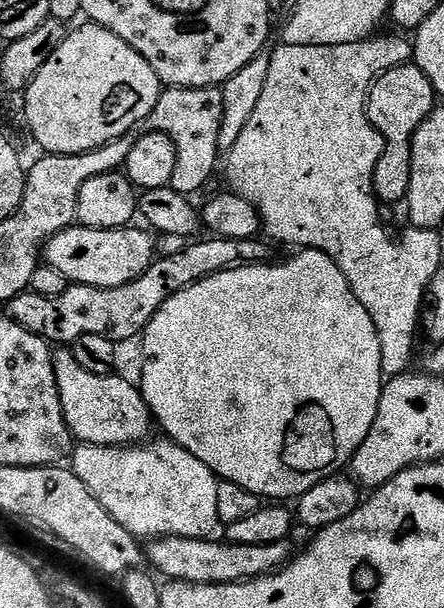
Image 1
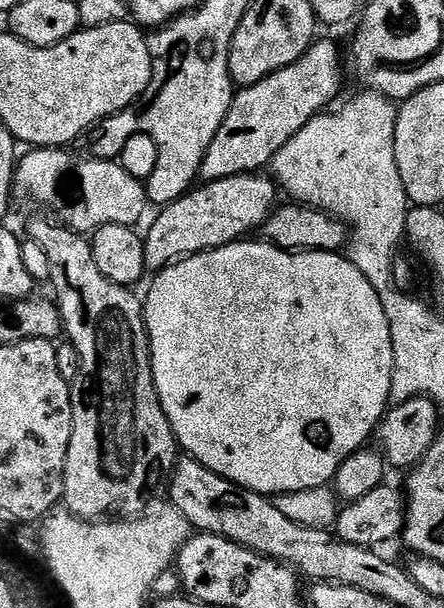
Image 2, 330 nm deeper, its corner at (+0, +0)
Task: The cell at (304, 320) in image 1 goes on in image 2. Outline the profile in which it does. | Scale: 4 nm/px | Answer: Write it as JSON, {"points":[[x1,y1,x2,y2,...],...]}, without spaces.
{"points":[[237,242,221,248,186,256,169,268,161,268,151,277,148,297,143,297,144,325,148,328,148,346,152,349,152,377,162,402,162,410,176,435,177,445,193,456,206,470,214,470,222,478,251,492,275,498,287,492,314,490,335,481,342,462,373,439,392,400,394,374,394,342,390,338,390,322,374,286,340,252,286,252,267,242]]}

